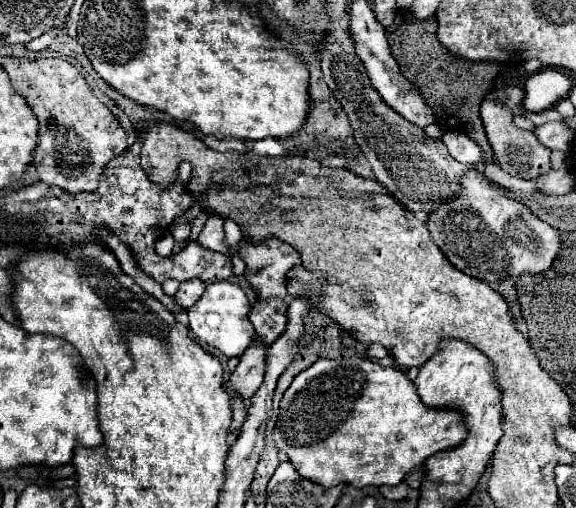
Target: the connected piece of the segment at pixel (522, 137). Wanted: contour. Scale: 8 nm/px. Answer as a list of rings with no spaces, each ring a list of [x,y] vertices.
[[[484,100],[480,104],[480,116],[482,116],[484,128],[486,128],[488,142],[490,142],[492,150],[494,150],[494,158],[502,166],[502,170],[506,170],[510,176],[516,176],[516,178],[522,178],[522,180],[536,180],[538,176],[548,174],[552,170],[552,166],[550,166],[550,150],[544,148],[536,140],[534,132],[516,128],[512,124],[512,114],[500,102]]]

